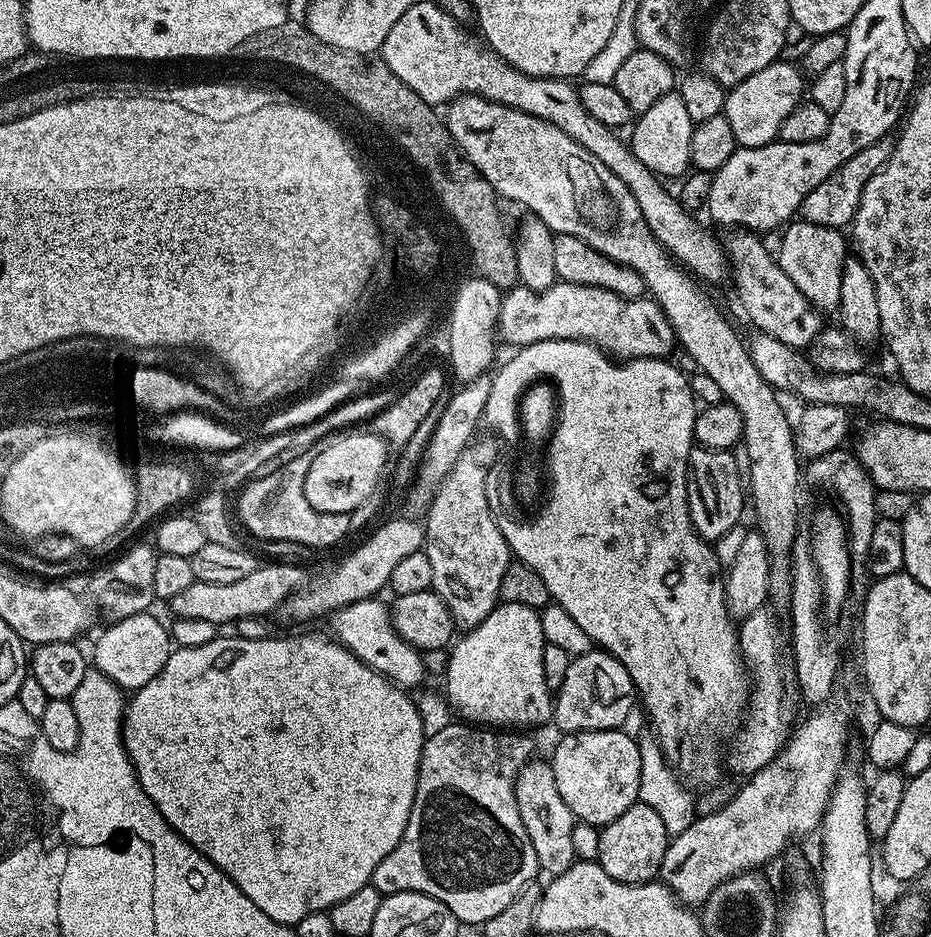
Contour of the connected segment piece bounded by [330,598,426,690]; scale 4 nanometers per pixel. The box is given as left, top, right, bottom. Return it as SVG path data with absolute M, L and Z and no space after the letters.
M383 599L359 600L345 608L339 608L330 617L331 635L339 640L345 648L349 648L363 664L370 666L378 674L392 681L398 688L413 690L426 677L424 657L417 649L411 648L406 641L398 635L392 625L392 614Z

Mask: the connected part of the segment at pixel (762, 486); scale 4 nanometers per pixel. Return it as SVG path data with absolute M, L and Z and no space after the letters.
M457 96L447 105L446 111L448 111L448 114L446 113L448 132L454 144L463 153L465 159L477 168L482 178L493 187L497 197L504 199L505 196L506 199L521 204L524 207L522 209L540 219L553 234L557 236L570 234L586 242L586 246L598 250L598 254L624 264L627 268L633 268L640 275L644 280L647 295L655 300L657 306L666 314L672 332L676 336L677 345L688 351L689 358L696 363L695 367L699 371L710 374L710 378L714 378L718 390L722 390L724 400L733 404L738 410L744 427L742 451L748 459L746 488L750 493L751 507L752 504L756 507L755 527L766 542L766 550L770 558L768 595L773 605L787 605L792 598L792 547L798 539L796 518L800 510L796 506L796 499L800 496L800 480L802 484L802 464L800 468L802 457L796 450L793 421L790 416L788 420L787 414L784 413L777 389L769 386L758 374L748 354L745 341L742 338L740 340L731 324L708 305L707 298L695 288L697 285L679 267L670 263L664 249L646 226L642 218L642 210L638 202L634 202L634 194L630 194L622 178L606 170L606 166L602 166L602 162L595 160L581 144L574 142L574 138L570 138L565 132L558 130L558 126L542 118L534 118L510 106L495 104L481 96Z

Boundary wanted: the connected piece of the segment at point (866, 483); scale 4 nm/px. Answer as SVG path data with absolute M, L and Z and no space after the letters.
M837 450L825 456L815 457L809 463L812 464L809 468L807 465L806 480L807 483L809 480L812 484L820 484L825 480L836 491L837 498L844 503L842 512L846 517L848 525L848 550L852 563L856 566L864 566L868 563L870 534L874 534L874 526L878 519L878 513L876 513L876 495L878 495L878 489L855 455L851 451L844 451Z

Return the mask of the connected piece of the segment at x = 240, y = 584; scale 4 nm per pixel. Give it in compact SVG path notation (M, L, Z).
M261 563L254 570L250 570L250 574L245 574L238 582L202 582L197 580L189 589L182 590L179 594L174 594L174 598L170 602L172 608L171 615L173 617L181 616L182 618L203 618L205 622L214 622L218 626L235 625L238 620L246 618L264 618L275 613L276 607L285 600L287 596L292 596L304 587L306 583L306 575L296 564L264 564Z

